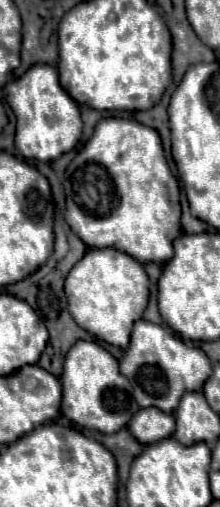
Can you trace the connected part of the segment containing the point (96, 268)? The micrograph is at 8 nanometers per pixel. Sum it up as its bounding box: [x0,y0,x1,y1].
[64,248,148,350]

